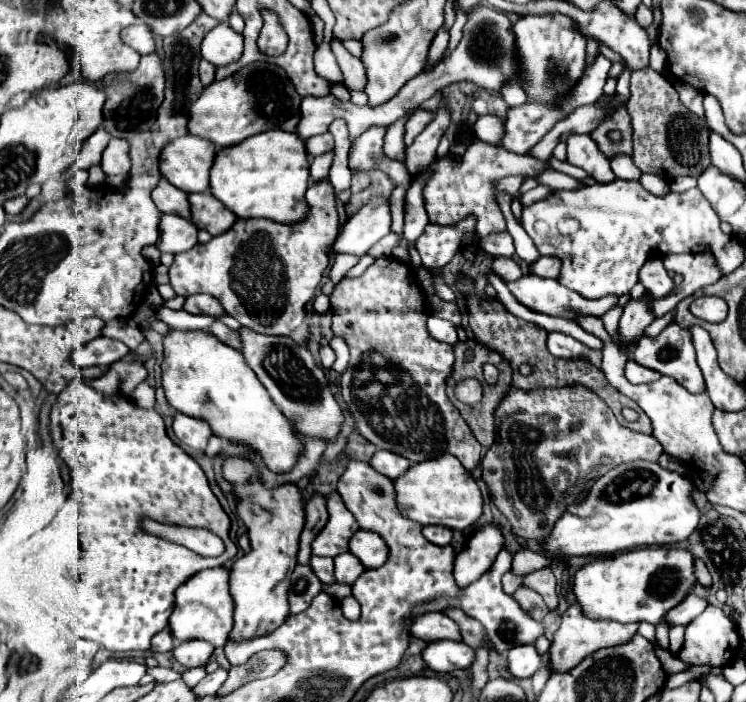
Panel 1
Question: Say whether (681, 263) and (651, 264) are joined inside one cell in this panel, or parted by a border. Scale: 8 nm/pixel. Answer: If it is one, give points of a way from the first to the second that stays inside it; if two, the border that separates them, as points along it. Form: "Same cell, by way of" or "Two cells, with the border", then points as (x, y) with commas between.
Two cells, with the border (663, 257), (664, 266), (667, 268), (667, 271), (669, 271), (670, 274), (672, 274)

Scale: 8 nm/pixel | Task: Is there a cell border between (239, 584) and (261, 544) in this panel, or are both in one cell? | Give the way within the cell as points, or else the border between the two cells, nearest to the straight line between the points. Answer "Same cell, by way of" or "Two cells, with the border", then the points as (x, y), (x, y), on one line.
Same cell, by way of (260, 568)

